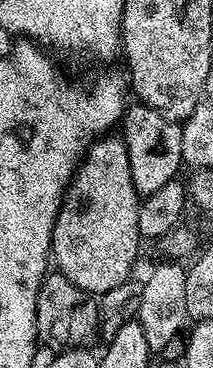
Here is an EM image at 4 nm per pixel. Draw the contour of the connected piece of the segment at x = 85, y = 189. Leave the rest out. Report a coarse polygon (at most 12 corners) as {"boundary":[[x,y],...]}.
{"boundary":[[122,135],[67,186],[51,260],[85,294],[128,283],[140,199]]}

